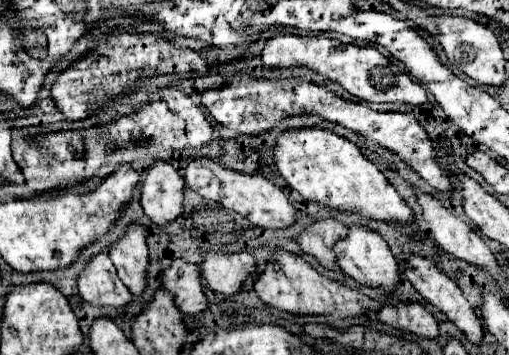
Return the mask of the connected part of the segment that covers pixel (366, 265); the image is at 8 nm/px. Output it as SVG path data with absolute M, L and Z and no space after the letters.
M351 227L347 239L339 241L333 251L337 255L337 261L343 269L343 273L365 287L377 287L377 289L383 289L385 293L393 293L401 281L397 259L393 257L393 253L391 253L389 245L383 241L383 237L375 231L369 231L363 227Z

